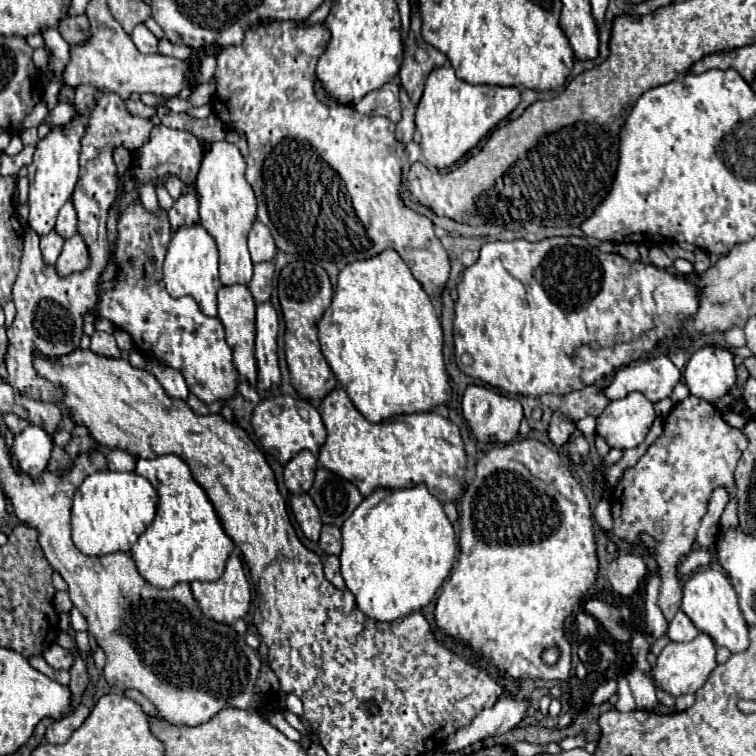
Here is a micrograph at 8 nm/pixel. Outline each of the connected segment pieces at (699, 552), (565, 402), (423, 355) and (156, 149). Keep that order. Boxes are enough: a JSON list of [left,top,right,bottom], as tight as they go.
[[679,548,711,576],[559,374,613,420],[319,250,451,422],[119,124,203,210]]

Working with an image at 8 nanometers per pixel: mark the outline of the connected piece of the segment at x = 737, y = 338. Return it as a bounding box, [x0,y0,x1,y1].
[723,326,746,348]

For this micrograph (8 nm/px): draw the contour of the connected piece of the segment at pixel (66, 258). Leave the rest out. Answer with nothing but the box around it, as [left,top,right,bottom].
[55,234,91,276]

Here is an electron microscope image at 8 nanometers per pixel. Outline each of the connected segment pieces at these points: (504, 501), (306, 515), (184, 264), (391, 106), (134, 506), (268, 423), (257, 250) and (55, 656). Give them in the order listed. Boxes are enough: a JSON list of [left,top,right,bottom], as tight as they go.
[[435,440,597,682],[291,494,321,542],[163,222,221,316],[355,82,401,122],[71,472,159,556],[253,396,325,464],[249,220,277,264],[43,644,73,670]]

